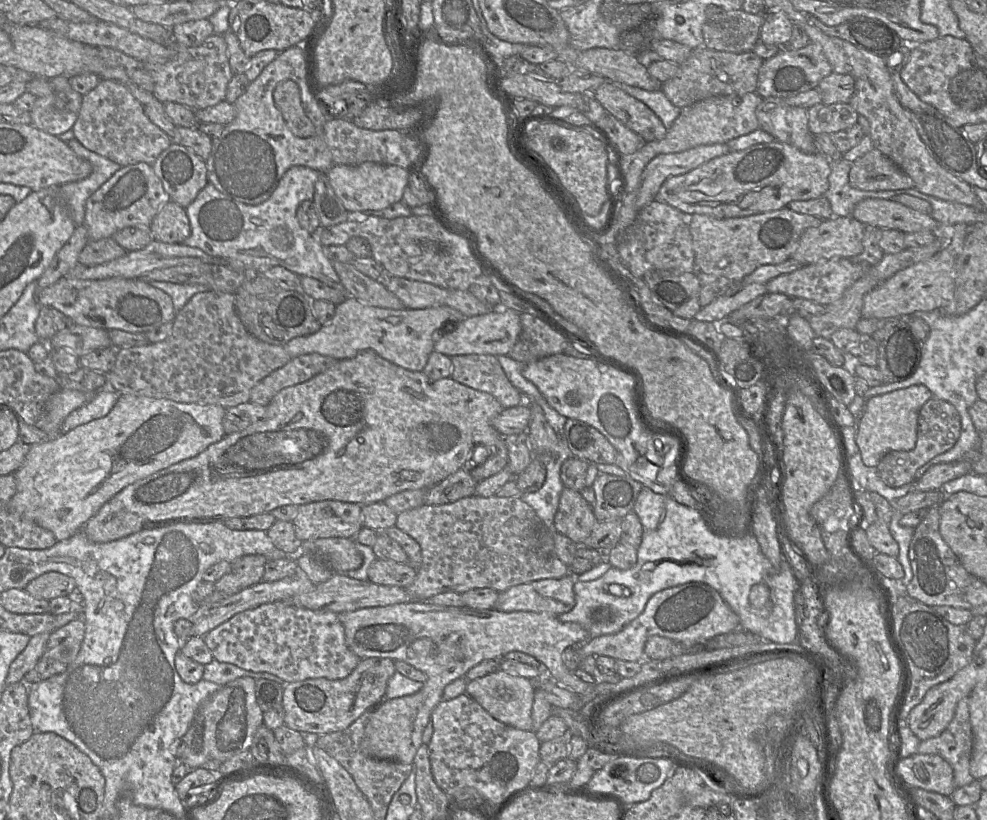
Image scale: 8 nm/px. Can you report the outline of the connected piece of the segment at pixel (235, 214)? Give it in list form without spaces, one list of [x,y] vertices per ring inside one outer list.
[[[293,166],[285,172],[285,174],[279,181],[279,184],[278,184],[277,188],[275,189],[275,191],[273,192],[273,194],[271,195],[271,197],[259,205],[247,205],[240,201],[237,201],[237,200],[233,199],[232,197],[220,192],[212,183],[208,182],[207,185],[199,192],[196,199],[189,206],[187,206],[185,208],[187,216],[189,218],[189,222],[190,222],[191,234],[184,241],[183,244],[190,246],[190,247],[199,248],[206,254],[216,257],[216,258],[220,258],[224,262],[224,264],[215,264],[215,265],[226,265],[230,269],[232,269],[236,272],[239,272],[239,273],[243,273],[243,274],[261,274],[263,271],[265,271],[273,266],[282,266],[282,267],[288,269],[289,271],[292,271],[292,272],[298,274],[299,276],[307,276],[307,277],[317,279],[317,280],[321,281],[322,283],[324,283],[325,285],[327,285],[331,288],[334,288],[334,289],[338,290],[339,292],[343,293],[347,298],[347,297],[349,297],[349,294],[348,294],[347,290],[345,289],[345,287],[343,286],[338,274],[336,273],[336,271],[333,267],[332,261],[327,257],[326,249],[319,243],[316,235],[309,233],[308,231],[306,231],[305,229],[303,229],[301,227],[301,225],[299,224],[298,219],[296,217],[296,212],[297,212],[299,205],[303,201],[306,201],[306,200],[312,201],[313,200],[315,183],[319,177],[320,177],[320,172],[317,170],[313,170],[313,169],[311,169],[309,167],[305,167],[305,166]]]

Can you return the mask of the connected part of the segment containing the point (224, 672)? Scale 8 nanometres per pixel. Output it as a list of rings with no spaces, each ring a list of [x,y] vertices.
[[[215,659],[204,665],[203,679],[214,682],[220,686],[224,686],[240,677],[251,677],[255,680],[264,678],[277,683],[280,682],[280,685],[282,685],[283,688],[290,683],[268,672],[252,672],[239,668],[231,663],[218,662]]]

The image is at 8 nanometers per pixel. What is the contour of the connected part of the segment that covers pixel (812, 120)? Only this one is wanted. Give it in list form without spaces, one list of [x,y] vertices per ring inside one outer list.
[[[819,103],[807,109],[808,127],[813,136],[833,134],[858,123],[858,115],[849,103]]]

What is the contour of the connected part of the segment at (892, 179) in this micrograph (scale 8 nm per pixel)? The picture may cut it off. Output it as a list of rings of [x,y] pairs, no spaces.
[[[875,147],[851,163],[849,183],[865,191],[914,187],[912,178]]]

